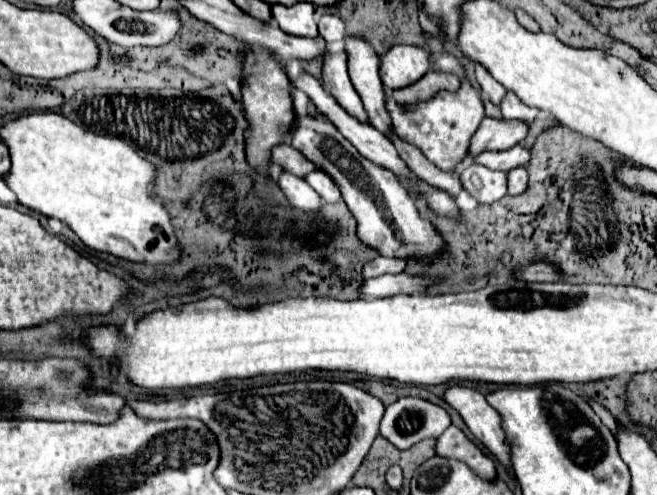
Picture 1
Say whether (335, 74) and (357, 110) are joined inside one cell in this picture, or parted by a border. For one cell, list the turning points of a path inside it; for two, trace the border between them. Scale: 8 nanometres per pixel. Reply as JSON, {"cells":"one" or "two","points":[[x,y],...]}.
{"cells":"one","points":[[341,93]]}

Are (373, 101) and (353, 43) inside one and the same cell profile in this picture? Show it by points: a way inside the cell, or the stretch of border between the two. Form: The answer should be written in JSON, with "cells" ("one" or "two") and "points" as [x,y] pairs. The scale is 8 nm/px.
{"cells":"one","points":[[372,70]]}

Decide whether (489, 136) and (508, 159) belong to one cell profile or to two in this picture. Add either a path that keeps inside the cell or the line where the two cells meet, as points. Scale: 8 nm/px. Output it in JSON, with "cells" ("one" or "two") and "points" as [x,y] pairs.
{"cells":"two","points":[[469,161],[474,156],[480,154],[480,152],[508,150],[508,148],[512,148],[512,146],[519,145]]}

